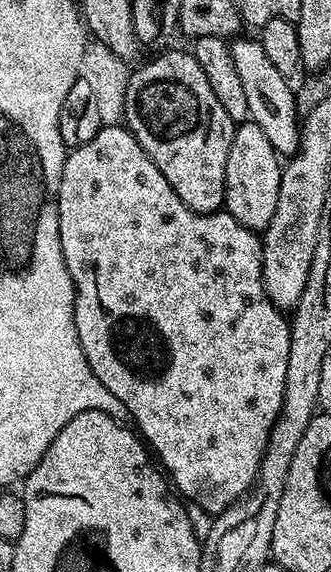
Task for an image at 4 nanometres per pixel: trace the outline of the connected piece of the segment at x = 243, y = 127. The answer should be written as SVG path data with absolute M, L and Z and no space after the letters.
M254 121L239 123L230 144L230 156L226 156L223 209L247 230L267 230L270 220L274 220L274 208L278 208L281 169L281 155L276 153L270 140L266 140L266 132Z

